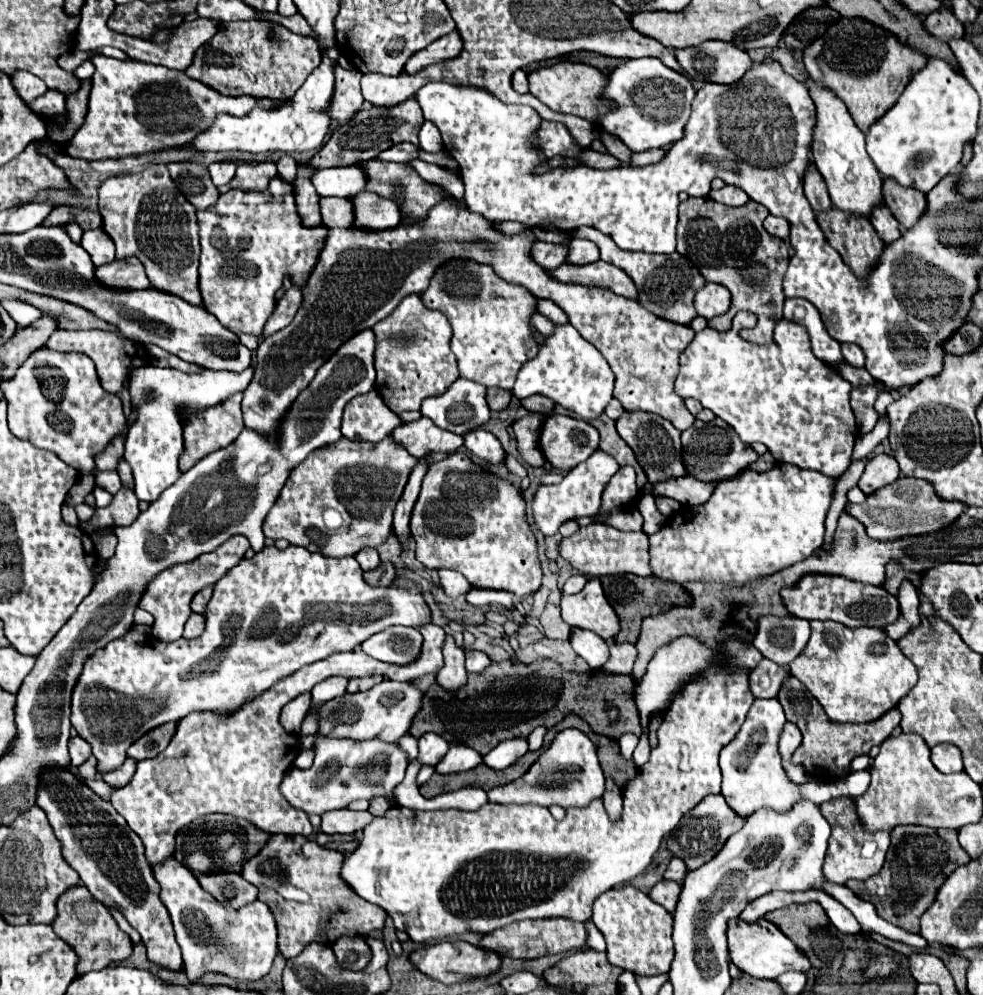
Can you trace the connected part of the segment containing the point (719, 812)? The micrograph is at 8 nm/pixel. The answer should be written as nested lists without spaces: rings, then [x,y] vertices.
[[[708,795],[694,809],[690,809],[690,813],[686,813],[686,817],[682,817],[678,827],[668,835],[666,845],[668,845],[670,853],[674,857],[682,857],[682,861],[686,863],[686,869],[692,871],[692,869],[698,869],[700,865],[704,865],[706,861],[710,861],[724,847],[726,839],[730,835],[734,835],[742,825],[744,825],[744,819],[738,817],[728,807],[728,803],[724,801],[722,795]]]

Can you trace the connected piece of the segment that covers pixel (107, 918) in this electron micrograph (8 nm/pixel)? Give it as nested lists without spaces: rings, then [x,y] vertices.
[[[84,885],[70,887],[66,893],[62,893],[58,897],[56,907],[58,915],[52,921],[52,929],[78,953],[78,965],[76,965],[78,975],[98,971],[102,967],[108,967],[110,963],[124,961],[132,955],[130,937],[124,931],[120,931],[108,909],[100,901],[96,901]]]

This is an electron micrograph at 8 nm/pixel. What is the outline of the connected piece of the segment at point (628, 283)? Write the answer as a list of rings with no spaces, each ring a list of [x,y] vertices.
[[[594,261],[590,265],[560,265],[558,269],[550,271],[554,279],[564,281],[564,283],[578,283],[578,285],[588,285],[588,287],[602,287],[610,289],[616,295],[636,299],[638,291],[634,281],[618,267],[606,263],[606,261]]]

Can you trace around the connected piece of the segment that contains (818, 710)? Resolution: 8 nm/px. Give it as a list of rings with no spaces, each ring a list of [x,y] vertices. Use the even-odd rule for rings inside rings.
[[[788,677],[786,685],[778,693],[778,701],[782,703],[786,711],[786,719],[794,721],[804,739],[802,745],[792,753],[792,763],[802,765],[812,779],[844,779],[850,773],[850,763],[854,757],[868,753],[874,745],[880,745],[898,725],[900,725],[900,713],[898,709],[890,709],[890,713],[884,713],[878,721],[866,723],[866,725],[850,725],[850,723],[834,723],[826,717],[822,705],[810,695],[810,691],[796,679]]]

